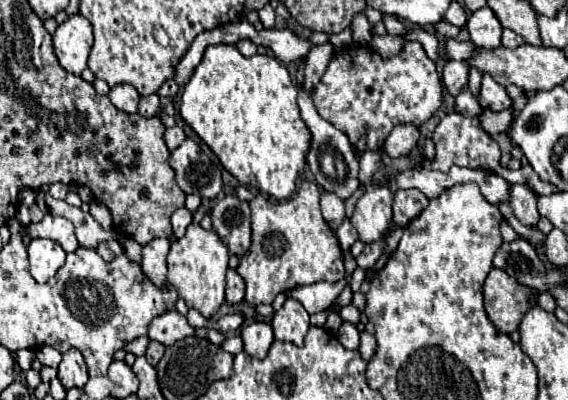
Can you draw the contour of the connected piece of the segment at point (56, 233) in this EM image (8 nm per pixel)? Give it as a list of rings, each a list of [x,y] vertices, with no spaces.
[[[45,214],[43,222],[29,224],[33,238],[49,238],[61,244],[65,252],[73,252],[79,248],[79,240],[75,238],[75,226],[71,220],[57,216],[57,214]]]

